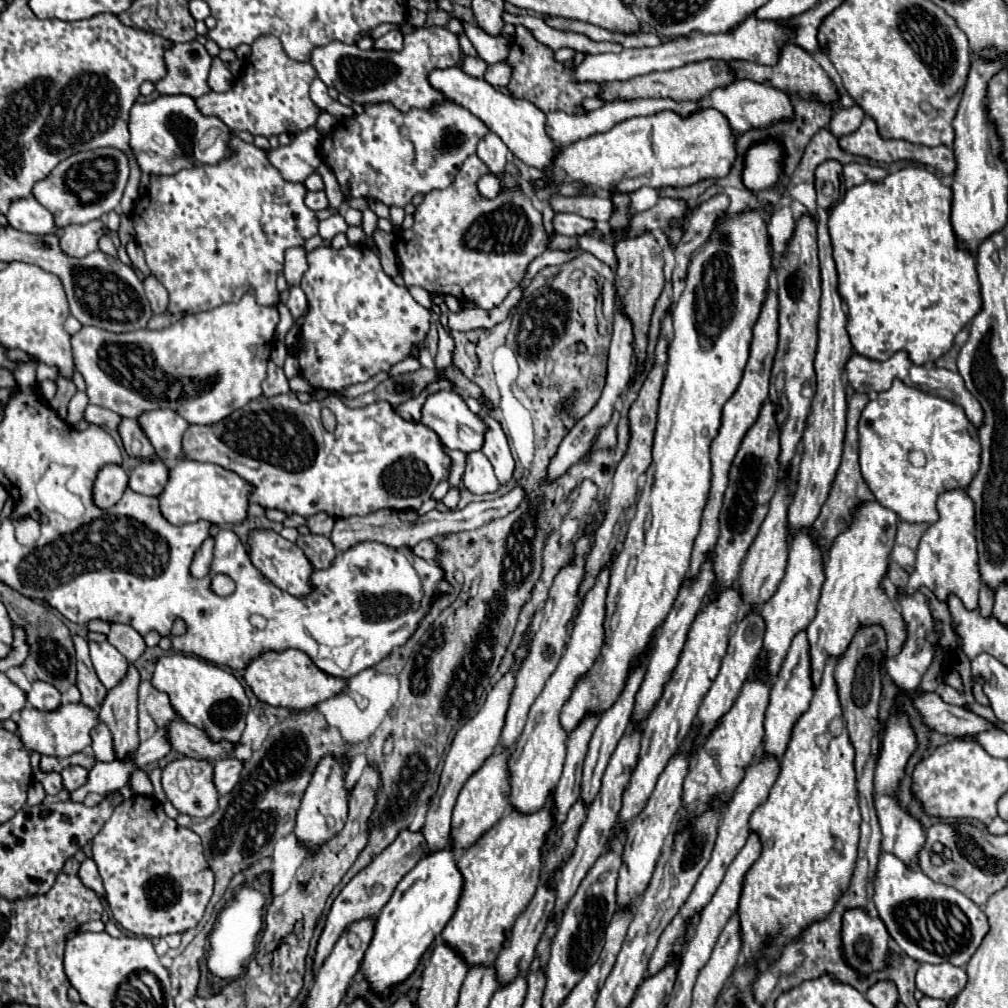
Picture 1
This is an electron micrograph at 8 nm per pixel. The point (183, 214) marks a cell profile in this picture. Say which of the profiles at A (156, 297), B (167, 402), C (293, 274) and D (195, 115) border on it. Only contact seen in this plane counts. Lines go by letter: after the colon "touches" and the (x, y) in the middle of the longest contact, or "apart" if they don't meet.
A: touches (164, 288)
B: touches (233, 301)
C: touches (284, 255)
D: touches (194, 167)

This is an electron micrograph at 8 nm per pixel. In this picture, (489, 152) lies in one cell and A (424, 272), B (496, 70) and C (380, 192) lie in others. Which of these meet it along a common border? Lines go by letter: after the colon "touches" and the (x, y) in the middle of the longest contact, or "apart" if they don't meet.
A: touches (483, 162)
B: apart
C: touches (479, 140)

